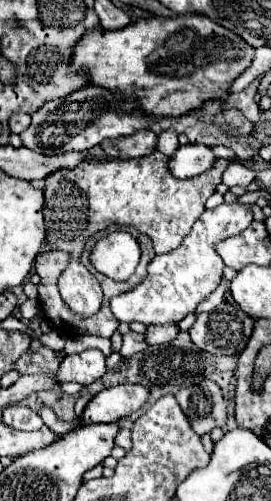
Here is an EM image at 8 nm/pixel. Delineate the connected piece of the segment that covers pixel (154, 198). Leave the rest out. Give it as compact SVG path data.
M153 152L149 156L133 160L117 158L83 162L83 166L77 166L75 170L57 170L47 178L43 208L47 244L71 254L71 264L59 278L59 292L73 312L91 316L101 308L103 300L97 278L87 272L83 264L79 264L87 238L111 224L121 224L133 226L141 234L147 234L153 240L157 254L175 250L191 232L195 220L205 210L205 200L215 192L225 168L231 164L231 160L219 158L211 166L211 170L189 180L177 180L169 174L167 160L169 158L161 152Z

